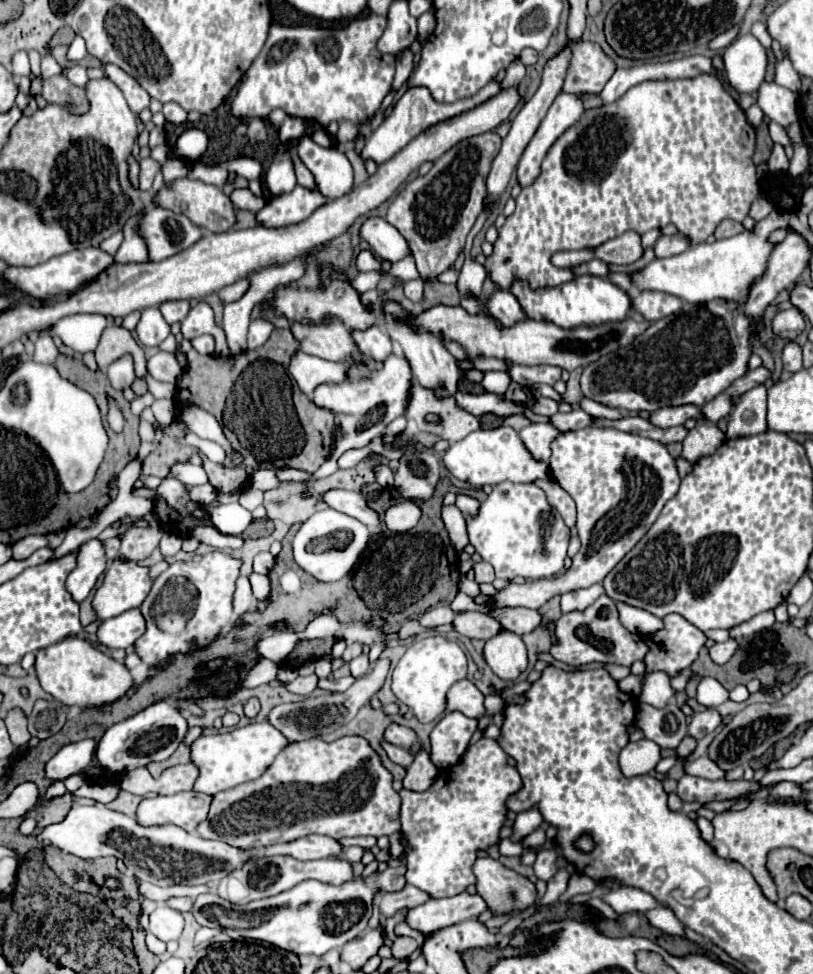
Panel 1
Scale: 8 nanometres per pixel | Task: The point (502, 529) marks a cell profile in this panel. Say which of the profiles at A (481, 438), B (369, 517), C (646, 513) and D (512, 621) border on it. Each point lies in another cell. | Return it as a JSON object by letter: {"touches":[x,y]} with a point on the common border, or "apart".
{"A":{"touches":[512,481]},"B":"apart","C":{"touches":[545,578]},"D":"apart"}

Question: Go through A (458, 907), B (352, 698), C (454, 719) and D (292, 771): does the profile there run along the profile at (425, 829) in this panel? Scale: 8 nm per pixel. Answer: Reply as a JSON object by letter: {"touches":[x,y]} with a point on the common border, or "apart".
{"A":{"touches":[449,896]},"B":"apart","C":{"touches":[456,761]},"D":{"touches":[399,810]}}

